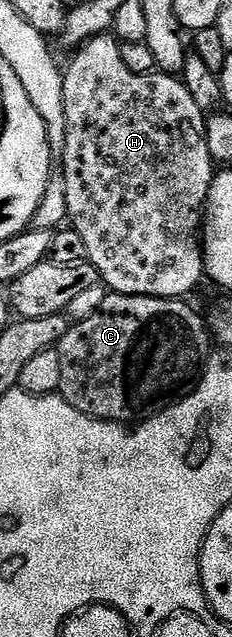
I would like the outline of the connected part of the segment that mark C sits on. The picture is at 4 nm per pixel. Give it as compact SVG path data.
M109 292L102 307L84 321L77 321L59 343L62 359L62 383L59 396L70 407L88 417L117 423L149 421L155 413L169 409L200 385L209 364L210 330L205 318L199 317L184 299L139 297Z

